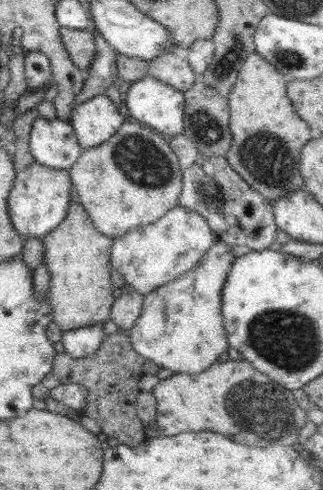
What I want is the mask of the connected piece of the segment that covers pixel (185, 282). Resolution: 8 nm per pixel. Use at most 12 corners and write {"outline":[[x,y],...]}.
{"outline":[[235,258],[144,295],[127,332],[145,360],[198,374],[229,348],[222,290]]}

